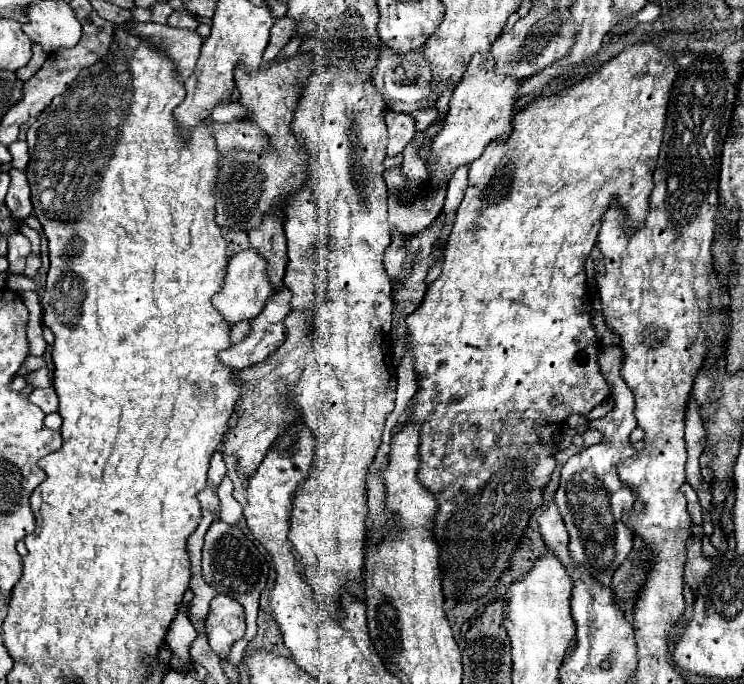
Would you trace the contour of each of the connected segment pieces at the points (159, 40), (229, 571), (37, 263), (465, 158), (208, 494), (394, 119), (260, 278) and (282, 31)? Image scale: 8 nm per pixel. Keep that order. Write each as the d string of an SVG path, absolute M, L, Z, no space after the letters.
M137 24L131 28L139 36L149 36L153 38L155 44L163 46L163 50L177 62L179 66L179 76L187 80L197 64L199 58L199 48L203 44L203 38L195 30L185 30L185 28L171 28L167 24Z
M213 522L205 534L205 544L203 544L203 580L213 586L219 594L225 594L229 598L235 598L247 614L247 634L243 636L243 640L238 640L232 646L226 662L238 666L248 647L249 640L257 634L257 610L259 610L259 596L261 590L265 588L267 582L267 574L269 574L269 566L265 562L265 556L255 548L255 544L243 534L243 530L239 526L229 526L225 522Z
M31 253L27 257L27 266L25 268L24 275L30 279L34 279L41 265L42 265L42 261L40 255Z
M473 54L473 62L467 66L465 78L461 78L461 82L455 86L447 120L431 144L431 160L427 162L429 182L433 186L447 182L457 166L477 160L491 140L505 140L509 136L521 80L497 74L493 66L495 62L491 58L485 60L481 54Z
M213 482L205 484L205 488L197 494L197 500L199 500L203 512L211 512L213 520L219 520L221 504L219 504L219 498L217 498L217 486Z
M387 110L387 128L389 128L389 156L403 152L403 148L415 136L415 120L409 114L397 114Z
M249 246L247 250L235 254L229 258L229 266L227 266L227 274L225 274L225 284L221 294L213 296L213 306L225 316L227 322L235 324L239 320L253 320L265 306L265 302L273 296L275 288L269 282L267 276L267 262L265 258L261 258L261 254Z
M289 16L279 18L271 28L271 40L269 46L265 48L263 60L273 60L281 52L281 48L291 40L295 30L297 30L297 22L293 22Z

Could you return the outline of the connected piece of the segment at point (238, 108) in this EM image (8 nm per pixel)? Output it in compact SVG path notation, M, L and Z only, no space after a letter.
M231 100L231 102L225 102L225 104L219 104L213 108L211 112L211 118L215 122L235 122L235 120L241 120L247 116L247 108L241 106L237 100Z

